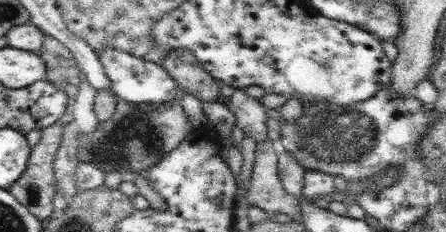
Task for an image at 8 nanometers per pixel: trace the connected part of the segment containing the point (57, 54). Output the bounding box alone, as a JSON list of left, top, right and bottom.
[37,34,81,105]

